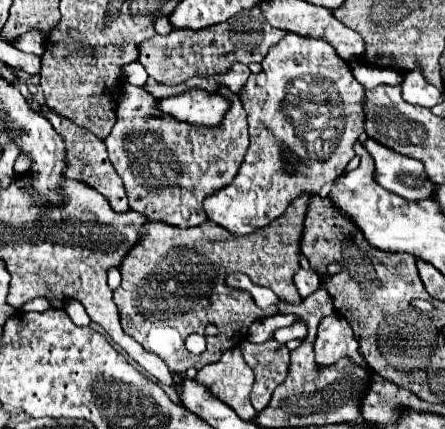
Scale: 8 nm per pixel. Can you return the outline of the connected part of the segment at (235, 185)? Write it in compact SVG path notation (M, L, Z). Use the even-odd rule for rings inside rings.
M286 31L286 37L274 45L266 59L262 61L262 73L250 75L244 89L240 91L240 101L246 109L248 127L250 127L250 147L240 165L238 175L226 189L212 193L204 201L204 209L210 221L226 227L232 233L248 233L258 227L272 223L280 217L290 201L302 193L318 193L326 183L338 179L346 165L354 159L354 141L364 131L366 113L366 89L362 83L354 79L346 61L336 53L336 49L322 37L302 37L294 31ZM290 149L290 153L298 153L302 157L302 169L290 177L290 173L282 173L282 151ZM308 149L316 149L316 157L310 155Z

